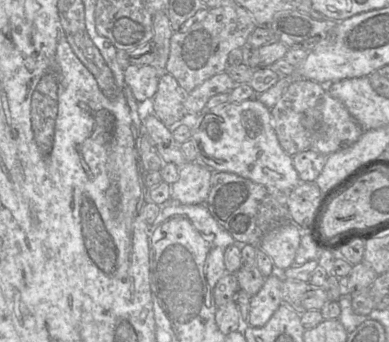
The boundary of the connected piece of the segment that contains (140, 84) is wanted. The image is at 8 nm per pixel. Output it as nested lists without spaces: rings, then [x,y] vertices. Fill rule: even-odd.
[[[128,65],[124,70],[124,79],[138,102],[153,99],[157,92],[160,77],[165,70],[154,65]]]

